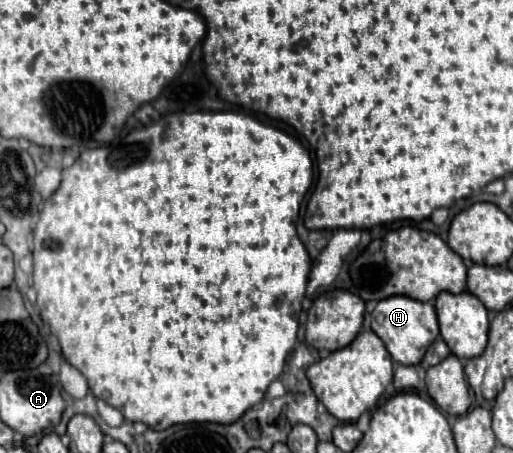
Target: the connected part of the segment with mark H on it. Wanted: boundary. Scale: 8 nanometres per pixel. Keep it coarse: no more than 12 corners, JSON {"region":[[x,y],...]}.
{"region":[[402,295],[372,311],[392,359],[418,365],[440,335],[434,305]]}

